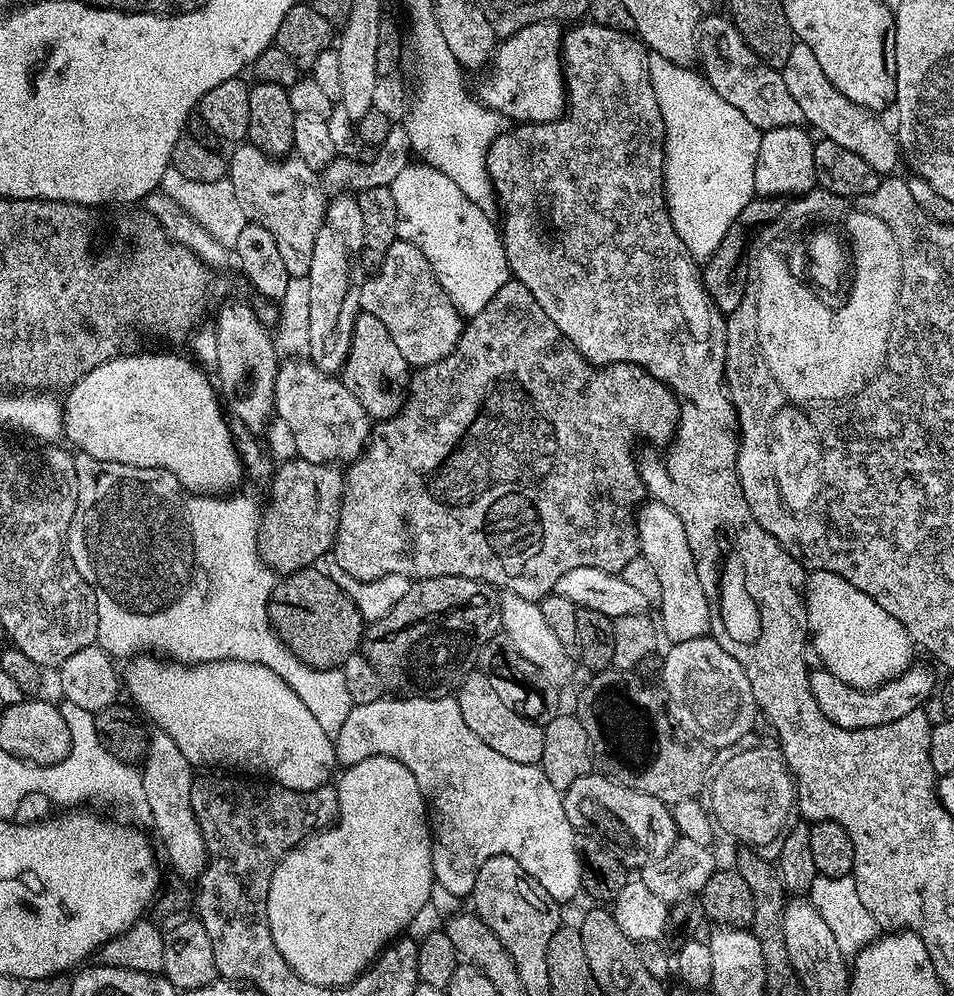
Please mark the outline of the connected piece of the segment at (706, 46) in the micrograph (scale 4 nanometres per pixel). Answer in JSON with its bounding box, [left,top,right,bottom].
[698,15,805,133]

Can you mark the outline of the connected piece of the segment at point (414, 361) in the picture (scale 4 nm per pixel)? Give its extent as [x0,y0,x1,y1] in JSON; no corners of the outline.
[360,239,465,369]

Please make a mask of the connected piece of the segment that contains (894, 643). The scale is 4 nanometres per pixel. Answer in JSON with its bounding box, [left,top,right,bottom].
[802,570,914,688]

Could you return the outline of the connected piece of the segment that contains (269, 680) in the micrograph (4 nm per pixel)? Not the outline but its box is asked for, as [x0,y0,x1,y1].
[122,654,338,792]

